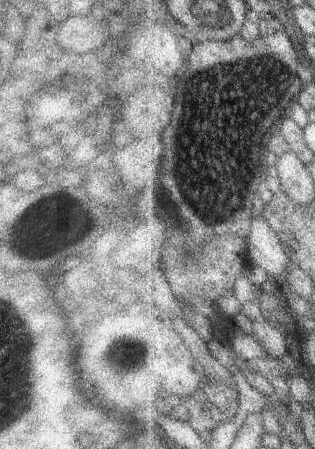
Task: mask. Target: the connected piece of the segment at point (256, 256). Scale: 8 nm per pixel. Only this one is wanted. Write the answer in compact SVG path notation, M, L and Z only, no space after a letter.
M264 215L253 220L248 254L254 265L268 271L272 278L281 284L294 264L279 234Z

